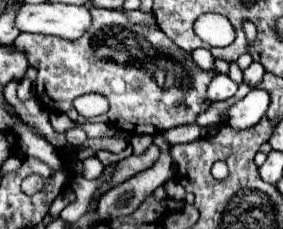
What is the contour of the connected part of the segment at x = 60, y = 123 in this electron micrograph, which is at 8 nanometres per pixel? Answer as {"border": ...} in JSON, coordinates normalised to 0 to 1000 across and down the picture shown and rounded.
{"border":[[[184,489],[177,498],[177,533],[184,533],[198,576],[233,576],[247,559],[269,559],[269,533],[254,533],[233,498],[212,498],[212,489]]]}

